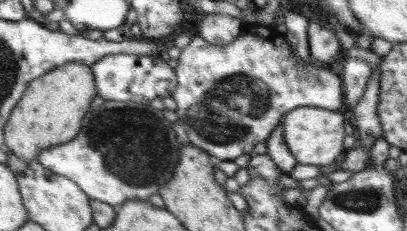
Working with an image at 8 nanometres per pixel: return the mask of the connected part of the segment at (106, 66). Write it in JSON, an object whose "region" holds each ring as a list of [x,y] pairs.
{"region":[[[107,55],[92,64],[92,72],[94,73],[97,95],[105,101],[149,103],[154,98],[163,99],[166,96],[171,96],[177,87],[174,68],[169,66],[160,56]]]}

